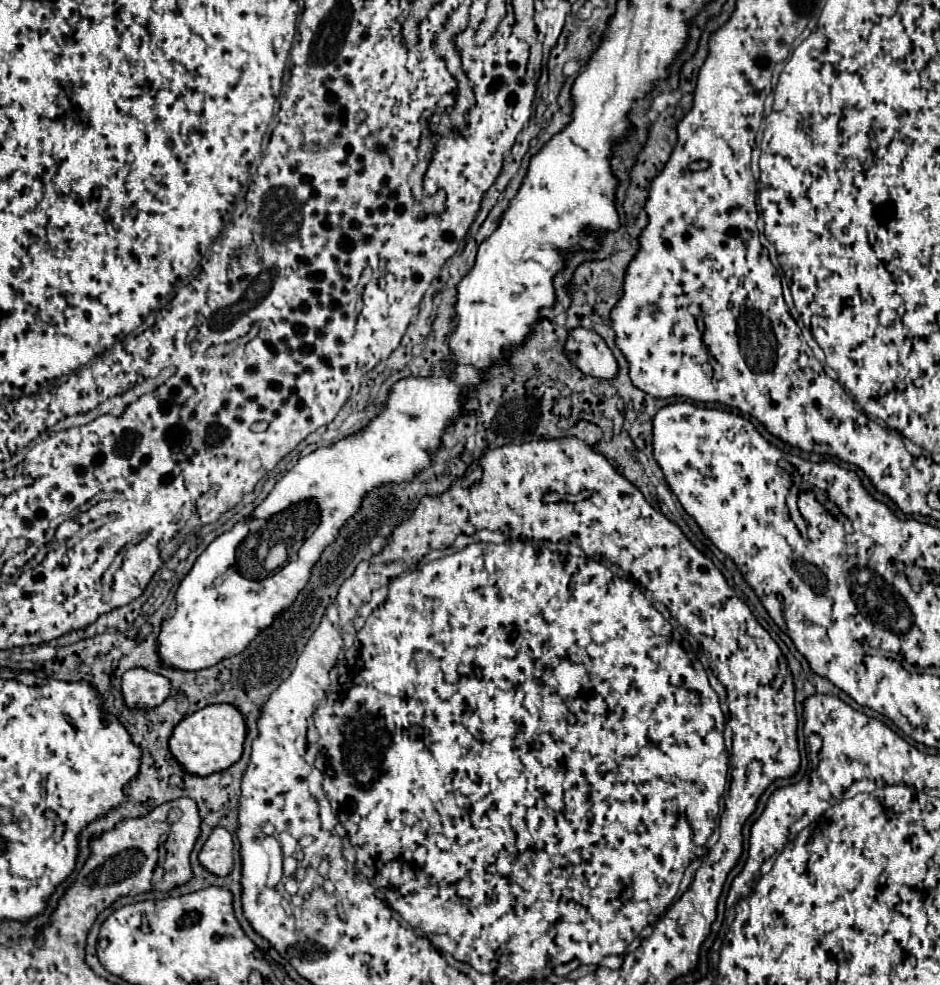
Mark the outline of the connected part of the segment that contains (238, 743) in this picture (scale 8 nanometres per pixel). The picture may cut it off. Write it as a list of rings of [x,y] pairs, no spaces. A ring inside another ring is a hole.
[[[213,704],[185,716],[173,728],[173,734],[169,738],[169,752],[187,774],[209,776],[229,768],[241,758],[243,740],[245,740],[245,722],[241,720],[237,708],[229,704]]]

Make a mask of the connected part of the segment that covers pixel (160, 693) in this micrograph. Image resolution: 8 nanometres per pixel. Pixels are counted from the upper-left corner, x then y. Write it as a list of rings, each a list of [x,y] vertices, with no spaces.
[[[133,668],[121,678],[123,700],[131,710],[153,710],[169,696],[169,690],[169,680],[143,668]]]

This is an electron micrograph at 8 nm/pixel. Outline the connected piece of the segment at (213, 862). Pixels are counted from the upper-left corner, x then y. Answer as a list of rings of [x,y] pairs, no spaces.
[[[213,828],[211,836],[203,844],[199,852],[201,866],[215,874],[215,876],[227,876],[233,868],[233,840],[231,834],[225,828]]]

